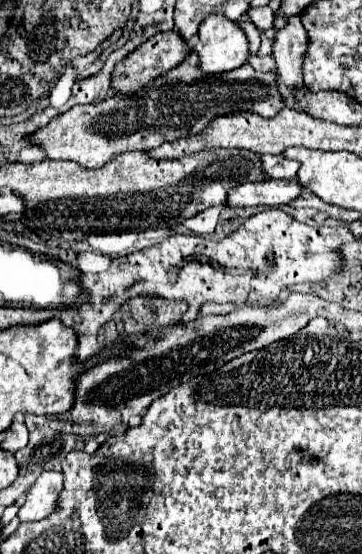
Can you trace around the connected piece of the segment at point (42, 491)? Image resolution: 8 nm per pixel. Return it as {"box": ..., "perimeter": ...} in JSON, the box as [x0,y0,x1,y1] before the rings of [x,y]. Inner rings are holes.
{"box":[19,470,63,522],"perimeter":[[[49,470],[43,472],[33,488],[27,492],[23,506],[19,508],[19,520],[21,522],[37,522],[47,518],[55,508],[57,508],[57,500],[59,494],[63,490],[63,474]]]}

